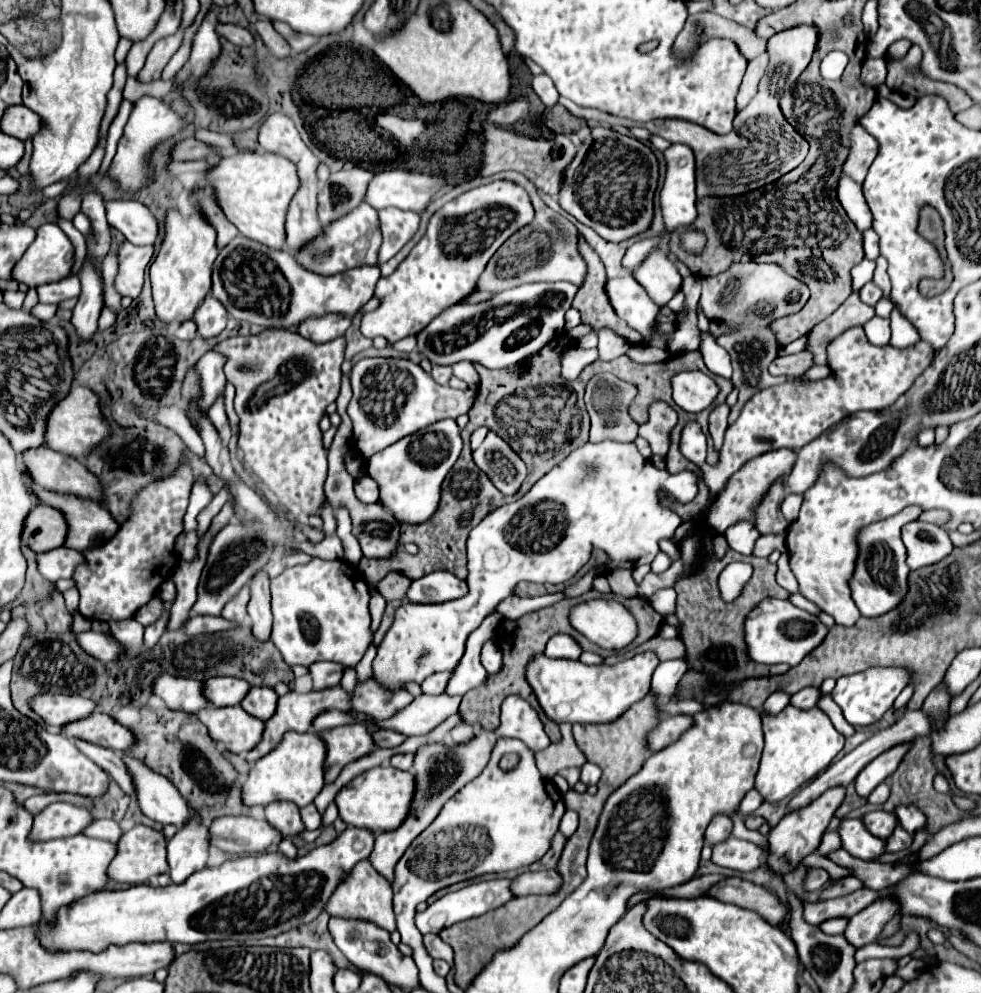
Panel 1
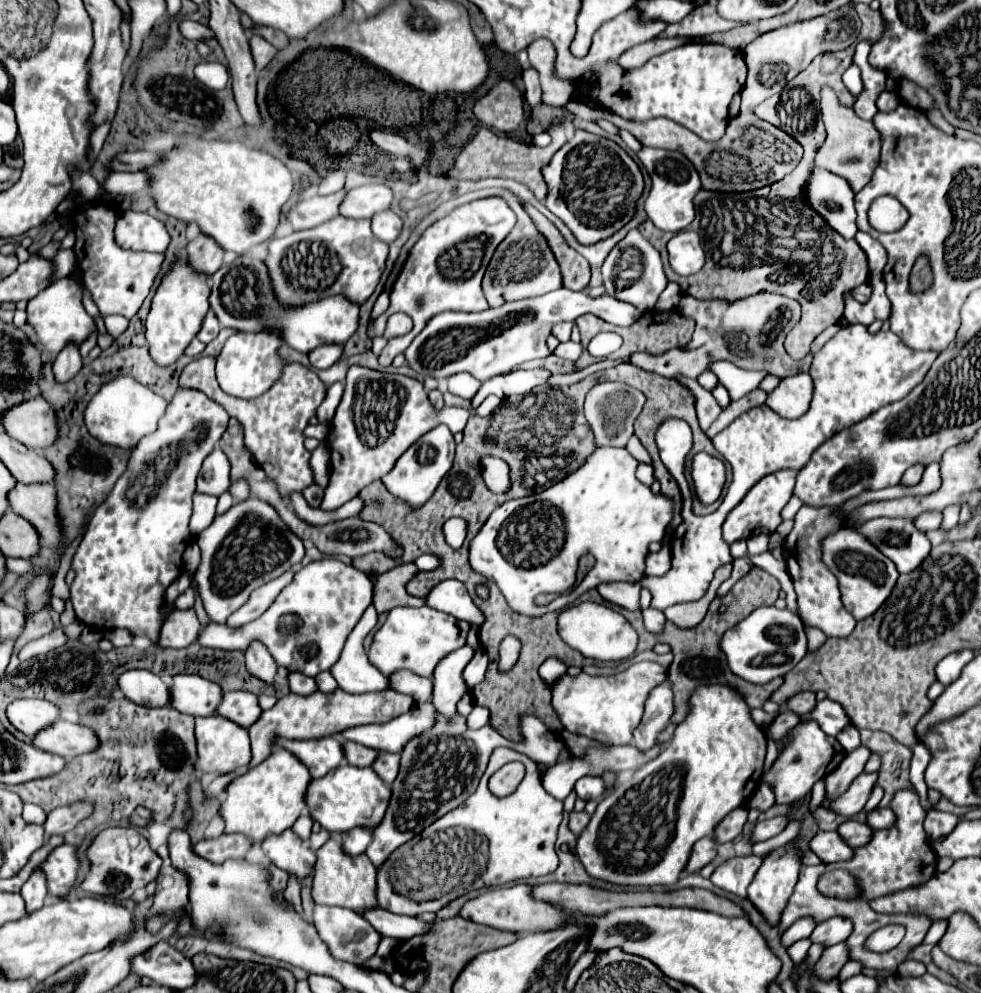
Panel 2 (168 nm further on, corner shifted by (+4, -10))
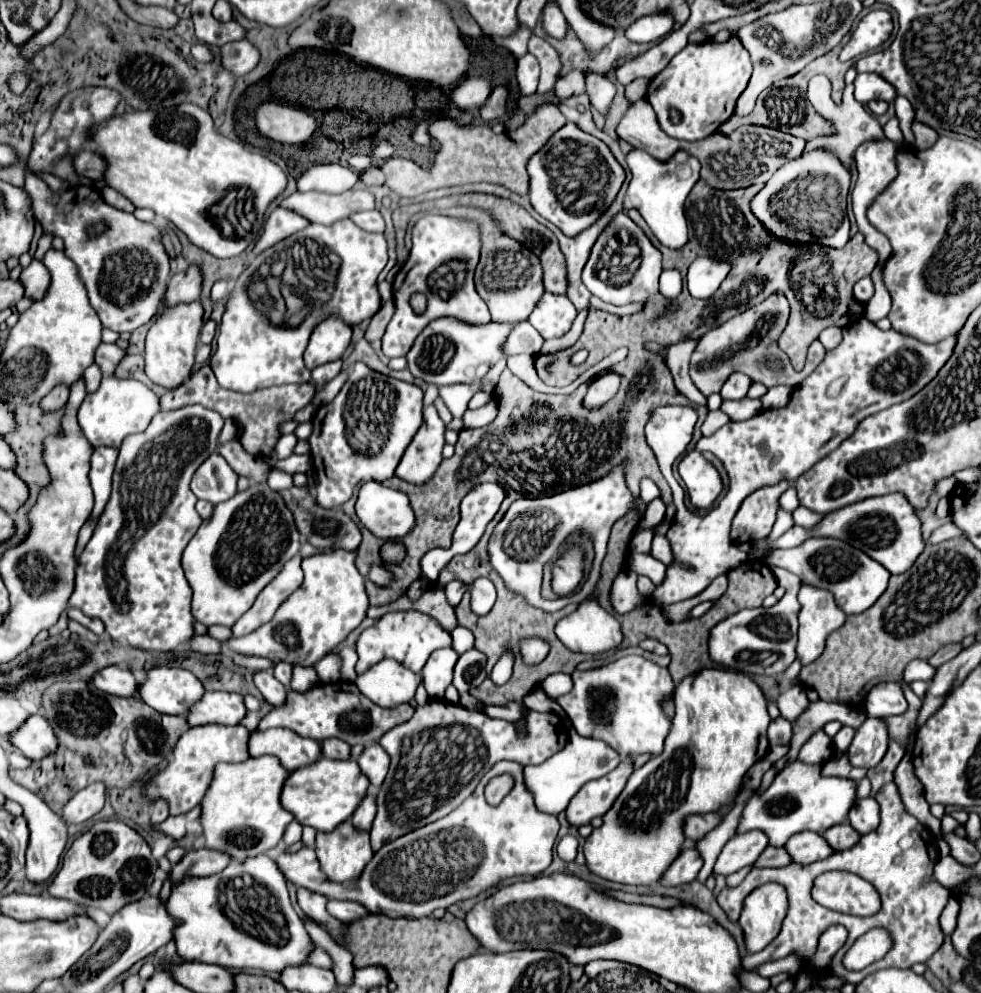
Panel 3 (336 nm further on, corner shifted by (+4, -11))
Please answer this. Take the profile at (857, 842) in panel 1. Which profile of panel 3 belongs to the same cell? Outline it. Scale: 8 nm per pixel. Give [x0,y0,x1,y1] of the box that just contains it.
[783,833,833,865]

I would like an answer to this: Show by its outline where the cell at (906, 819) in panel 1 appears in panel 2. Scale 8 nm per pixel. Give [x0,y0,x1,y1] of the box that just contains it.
[867,808,895,830]

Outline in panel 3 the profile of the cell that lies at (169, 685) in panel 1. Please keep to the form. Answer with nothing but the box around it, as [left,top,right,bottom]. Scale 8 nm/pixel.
[91,665,137,697]

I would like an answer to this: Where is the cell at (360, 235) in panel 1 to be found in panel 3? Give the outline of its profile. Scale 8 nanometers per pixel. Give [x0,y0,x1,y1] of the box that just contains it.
[209,219,385,393]

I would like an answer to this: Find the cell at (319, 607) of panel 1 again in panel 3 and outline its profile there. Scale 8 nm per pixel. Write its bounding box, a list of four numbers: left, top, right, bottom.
[225,549,369,667]

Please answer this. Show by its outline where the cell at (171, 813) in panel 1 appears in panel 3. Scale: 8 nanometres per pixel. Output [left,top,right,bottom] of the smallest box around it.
[167,855,313,971]

